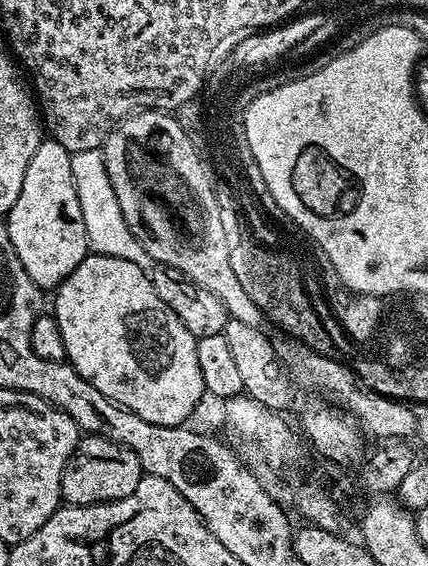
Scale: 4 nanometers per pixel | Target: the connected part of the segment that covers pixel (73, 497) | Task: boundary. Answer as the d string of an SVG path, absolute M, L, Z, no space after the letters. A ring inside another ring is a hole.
M85 434L78 439L77 449L63 470L61 499L69 506L122 500L139 486L142 475L141 459L128 444L109 434Z

